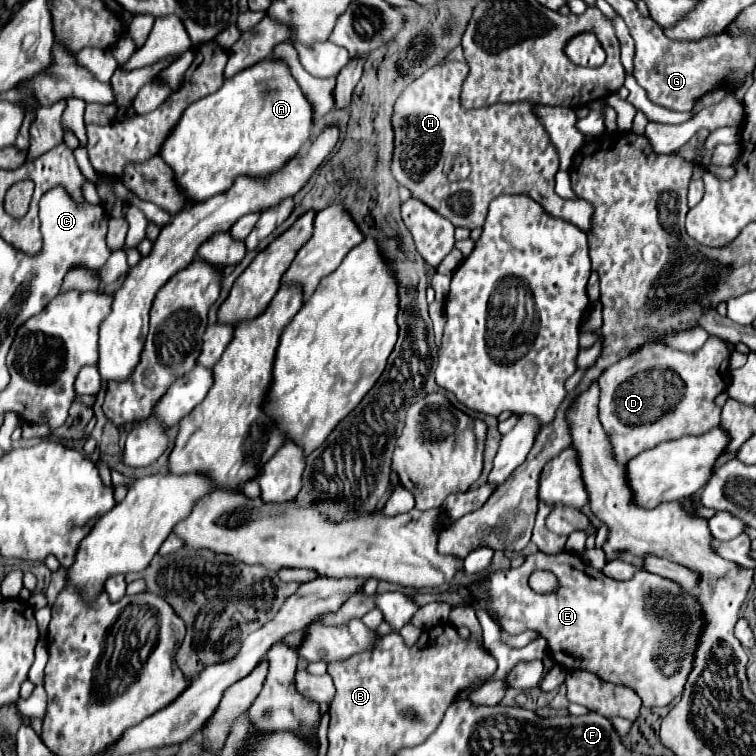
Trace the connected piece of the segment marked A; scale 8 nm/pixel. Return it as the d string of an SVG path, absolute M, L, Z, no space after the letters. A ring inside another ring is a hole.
M265 59L245 71L239 71L235 77L225 79L223 87L217 93L191 103L183 111L179 123L165 137L159 155L173 169L175 183L183 191L187 205L195 205L207 201L217 193L229 191L239 175L265 179L281 171L291 161L291 157L295 157L309 141L311 119L311 105L297 81L291 77L289 67L283 61Z

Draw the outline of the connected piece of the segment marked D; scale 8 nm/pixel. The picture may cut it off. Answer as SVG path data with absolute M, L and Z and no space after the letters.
M709 337L697 353L683 353L659 343L645 343L639 349L625 355L623 359L619 359L615 365L607 367L599 377L599 419L603 423L605 433L609 435L615 461L625 465L631 457L663 441L679 439L685 435L703 435L715 429L721 421L721 407L715 403L715 399L727 389L729 381L729 351L725 343L717 337Z

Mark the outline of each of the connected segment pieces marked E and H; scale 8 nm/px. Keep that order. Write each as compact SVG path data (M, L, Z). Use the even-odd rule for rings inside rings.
M537 551L529 555L525 563L517 569L489 573L487 589L491 593L489 607L499 617L503 629L511 635L517 635L527 629L543 633L553 655L565 653L561 657L561 663L565 667L585 669L605 681L631 687L643 699L645 707L669 705L683 691L685 677L689 675L693 661L693 649L697 647L697 637L701 633L703 617L695 597L683 591L677 583L657 577L649 571L637 571L635 577L629 581L615 581L597 569L593 569L591 575L589 565L579 555L571 555L567 551L547 555L543 551ZM537 569L547 569L557 575L559 589L555 593L539 595L529 587L529 575Z
M445 61L413 81L397 99L397 113L393 115L393 125L397 129L393 175L397 181L411 189L415 199L447 217L455 227L483 227L487 207L497 195L523 193L535 199L553 217L587 231L593 207L583 199L561 199L553 191L559 157L557 151L551 149L549 135L539 125L537 117L533 117L535 103L495 103L467 111L459 101L465 73L465 63ZM451 155L465 155L469 159L469 177L455 181L449 179L447 165ZM439 185L449 185L451 189L441 201L433 195Z

